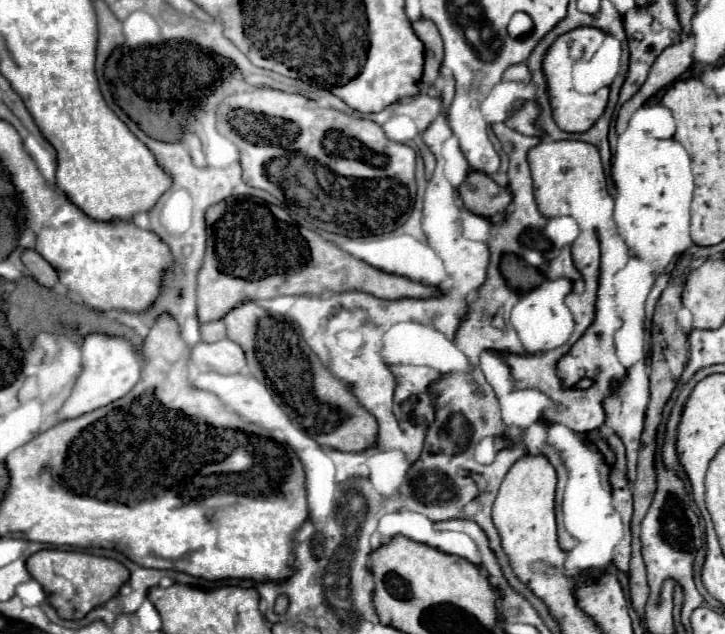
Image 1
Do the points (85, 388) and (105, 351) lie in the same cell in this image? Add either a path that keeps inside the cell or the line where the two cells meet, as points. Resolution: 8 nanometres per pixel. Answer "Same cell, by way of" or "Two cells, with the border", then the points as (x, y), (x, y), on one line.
Same cell, by way of (106, 374)

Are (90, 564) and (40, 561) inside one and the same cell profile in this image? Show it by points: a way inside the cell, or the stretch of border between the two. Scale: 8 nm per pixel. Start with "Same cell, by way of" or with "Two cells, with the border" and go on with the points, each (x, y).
Same cell, by way of (52, 555)

